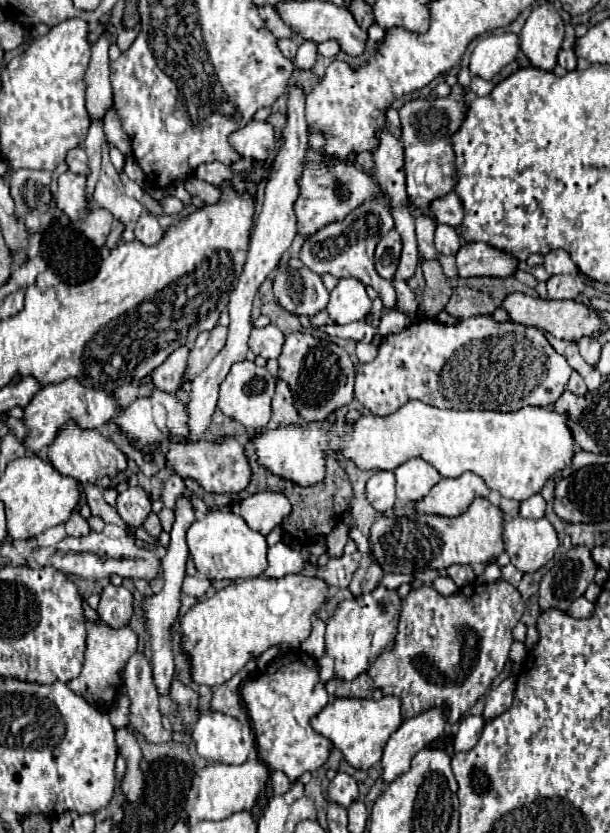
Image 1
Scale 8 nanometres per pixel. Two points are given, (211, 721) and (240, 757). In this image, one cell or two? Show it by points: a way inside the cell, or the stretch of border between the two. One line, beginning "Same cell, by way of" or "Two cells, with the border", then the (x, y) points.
Same cell, by way of (225, 742)

